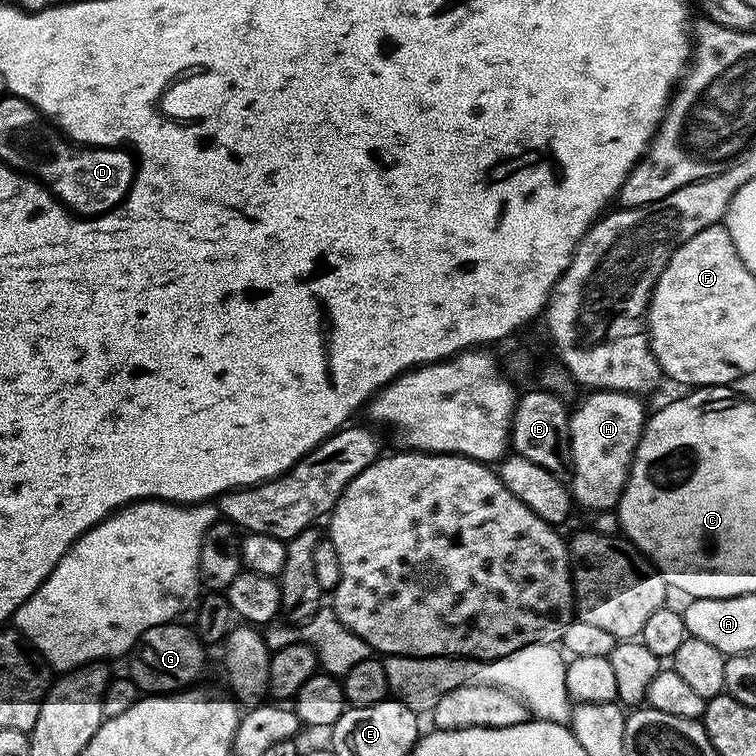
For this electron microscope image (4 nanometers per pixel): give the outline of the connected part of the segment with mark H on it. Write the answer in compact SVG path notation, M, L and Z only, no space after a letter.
M594 390L569 417L573 474L570 491L575 505L592 514L613 511L620 502L632 459L647 421L643 400L635 393Z

